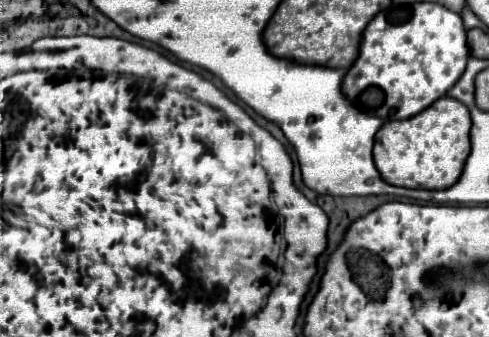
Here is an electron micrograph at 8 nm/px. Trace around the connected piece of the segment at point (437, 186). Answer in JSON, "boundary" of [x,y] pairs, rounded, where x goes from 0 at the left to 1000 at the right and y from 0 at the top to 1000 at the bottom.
{"boundary":[[[900,291],[875,326],[834,350],[785,362],[765,421],[765,487],[777,522],[822,558],[904,564],[937,540],[961,457],[961,332],[928,291]]]}

